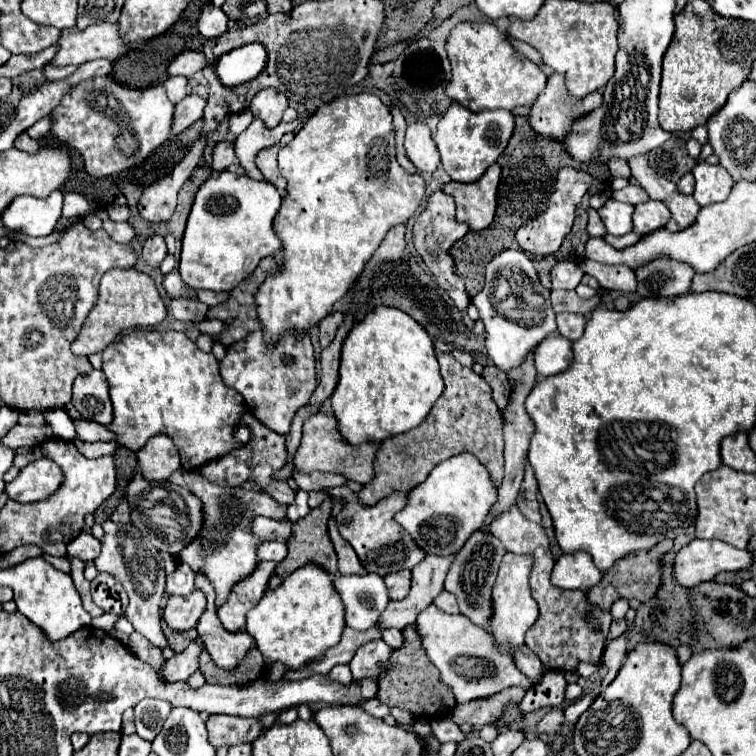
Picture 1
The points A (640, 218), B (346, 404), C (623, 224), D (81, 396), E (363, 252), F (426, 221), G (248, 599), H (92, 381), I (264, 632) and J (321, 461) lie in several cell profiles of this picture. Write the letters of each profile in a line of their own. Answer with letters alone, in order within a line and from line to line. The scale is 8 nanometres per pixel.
A
B
C
D H
E
F
G
I
J

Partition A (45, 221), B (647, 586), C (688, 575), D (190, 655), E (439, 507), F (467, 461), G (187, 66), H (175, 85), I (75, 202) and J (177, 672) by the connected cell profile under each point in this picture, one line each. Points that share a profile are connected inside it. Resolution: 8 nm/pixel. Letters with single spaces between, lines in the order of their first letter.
A
B
C
D J
E F
G
H
I

